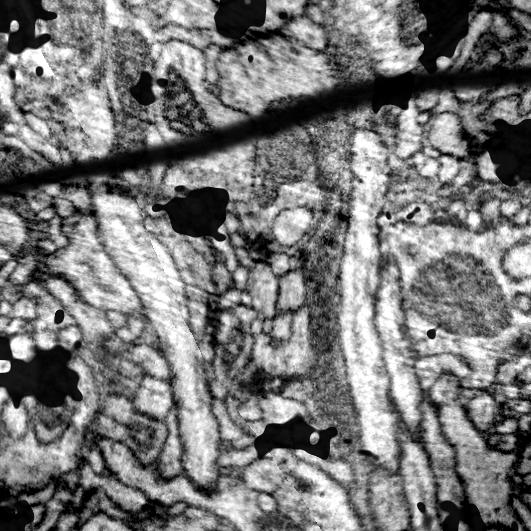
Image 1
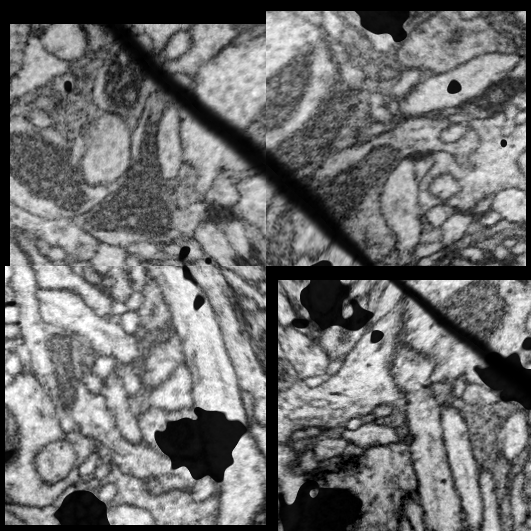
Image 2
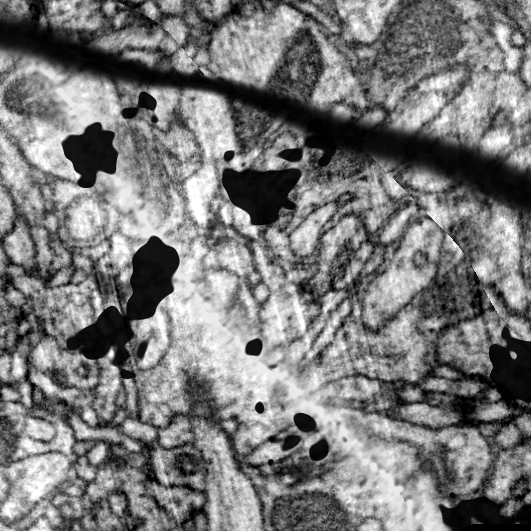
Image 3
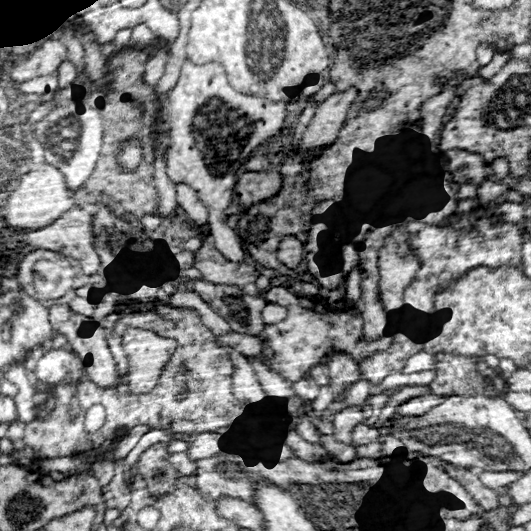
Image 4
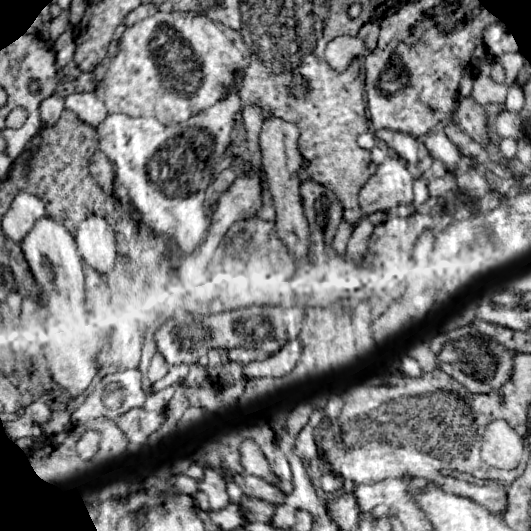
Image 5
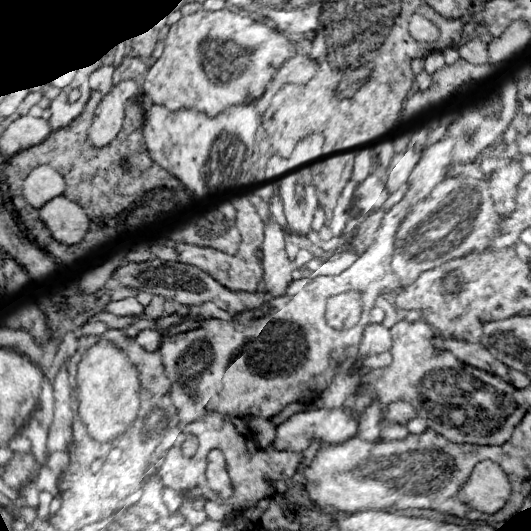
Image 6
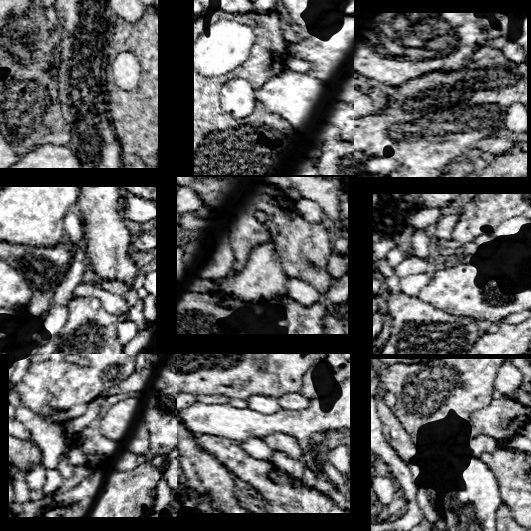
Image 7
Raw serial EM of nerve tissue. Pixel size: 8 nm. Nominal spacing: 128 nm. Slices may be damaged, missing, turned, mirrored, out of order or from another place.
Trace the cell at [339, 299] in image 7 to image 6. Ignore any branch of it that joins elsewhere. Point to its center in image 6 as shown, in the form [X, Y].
[332, 268]

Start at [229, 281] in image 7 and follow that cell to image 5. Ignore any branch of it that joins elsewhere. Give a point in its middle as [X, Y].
[282, 154]

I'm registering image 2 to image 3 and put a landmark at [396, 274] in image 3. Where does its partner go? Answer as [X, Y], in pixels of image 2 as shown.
[407, 310]

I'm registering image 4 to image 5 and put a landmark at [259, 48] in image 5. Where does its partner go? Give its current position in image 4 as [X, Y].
[350, 57]

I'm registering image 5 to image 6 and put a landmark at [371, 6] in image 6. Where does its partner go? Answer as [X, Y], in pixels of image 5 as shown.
[304, 6]

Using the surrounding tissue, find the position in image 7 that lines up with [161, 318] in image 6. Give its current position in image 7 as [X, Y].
[150, 308]

